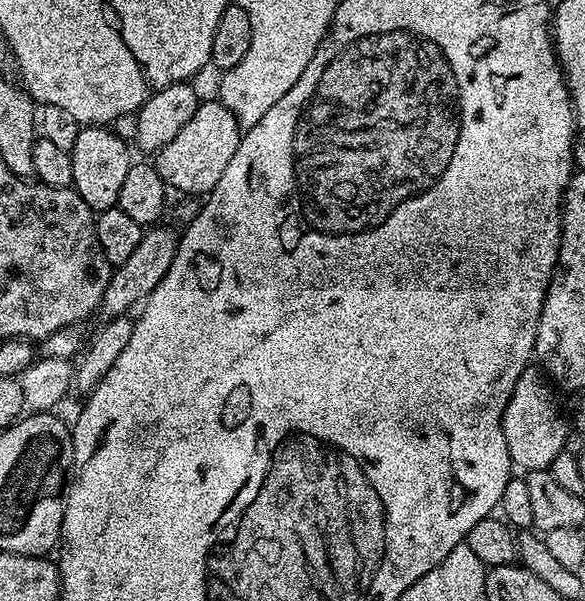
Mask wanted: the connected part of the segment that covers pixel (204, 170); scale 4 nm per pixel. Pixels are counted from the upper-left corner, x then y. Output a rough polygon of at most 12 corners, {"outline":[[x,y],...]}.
{"outline":[[204,100],[154,154],[179,193],[206,195],[239,146],[239,121]]}

